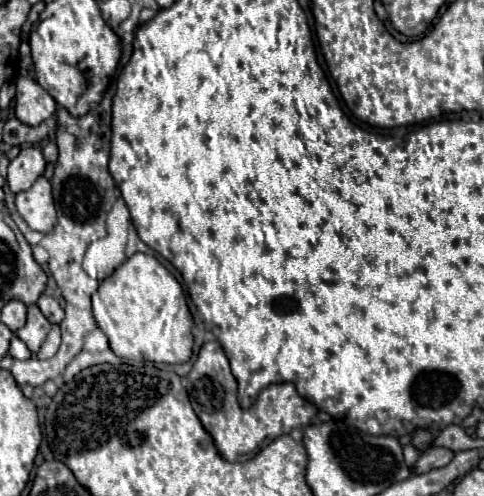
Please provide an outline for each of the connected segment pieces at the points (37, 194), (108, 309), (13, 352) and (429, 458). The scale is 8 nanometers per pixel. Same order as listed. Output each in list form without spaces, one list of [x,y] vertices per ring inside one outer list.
[[[41,175],[31,189],[17,193],[17,211],[23,221],[39,233],[47,233],[57,223],[57,213],[51,197],[51,183]]]
[[[135,253],[111,277],[99,283],[92,297],[92,312],[109,337],[113,353],[123,360],[185,363],[193,353],[191,313],[179,281],[153,257]]]
[[[13,337],[11,339],[11,347],[9,347],[9,355],[15,357],[15,359],[29,359],[31,351],[27,349],[27,345],[19,337]]]
[[[431,447],[431,449],[427,449],[427,451],[421,453],[421,457],[413,465],[411,473],[419,475],[419,473],[427,473],[427,471],[437,469],[437,467],[445,467],[453,459],[453,455],[455,453],[449,451],[449,449],[445,449],[445,447]]]

